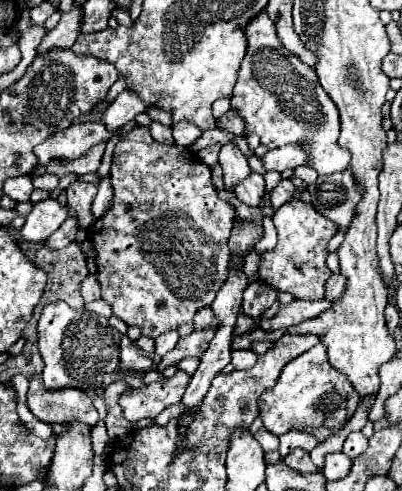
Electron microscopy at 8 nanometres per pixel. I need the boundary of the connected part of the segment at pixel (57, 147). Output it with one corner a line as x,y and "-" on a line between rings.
78,123
78,125
72,125
70,129
64,129
62,133
54,133
54,137
48,137
44,143
36,145
34,153
38,163
44,167
52,159
72,161
82,157
92,145
100,141
110,141
120,130
121,128
115,132
109,131
102,123

